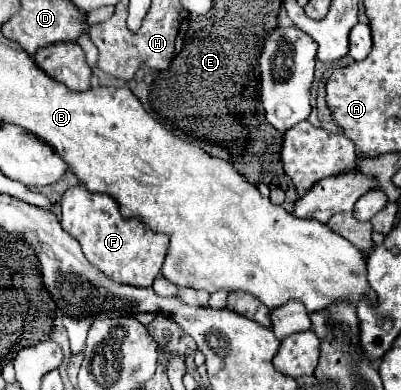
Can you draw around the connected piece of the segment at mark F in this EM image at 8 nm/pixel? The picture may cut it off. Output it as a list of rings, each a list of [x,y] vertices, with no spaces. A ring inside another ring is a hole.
[[[78,185],[64,193],[62,197],[62,229],[66,229],[82,247],[86,259],[102,269],[110,279],[134,287],[150,287],[162,269],[168,237],[164,233],[154,233],[146,229],[140,221],[126,221],[120,215],[118,203],[104,193],[92,193]]]

